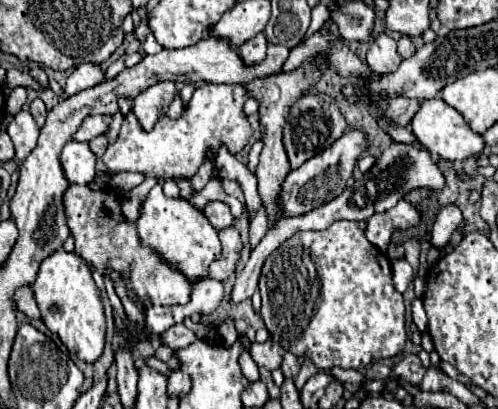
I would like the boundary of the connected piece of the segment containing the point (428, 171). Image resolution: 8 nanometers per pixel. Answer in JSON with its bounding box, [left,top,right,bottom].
[230,144,444,304]

